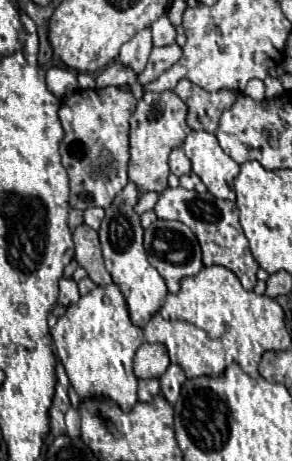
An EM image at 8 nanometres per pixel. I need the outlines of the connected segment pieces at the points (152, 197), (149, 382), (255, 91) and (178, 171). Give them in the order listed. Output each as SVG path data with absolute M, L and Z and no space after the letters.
M145 193L145 195L141 195L141 197L139 197L139 201L137 201L137 205L135 205L135 213L143 215L145 211L151 211L151 209L155 207L157 199L159 199L159 195L157 195L157 193Z
M141 379L137 395L139 395L139 401L151 403L151 399L159 395L159 379Z
M251 79L251 83L247 83L247 89L245 93L255 99L255 101L261 101L265 97L265 83L261 79Z
M177 147L177 149L171 151L171 155L169 155L169 167L171 167L171 173L177 175L177 177L181 177L181 175L185 175L185 173L191 171L191 161L187 159L187 155L183 153L181 147Z

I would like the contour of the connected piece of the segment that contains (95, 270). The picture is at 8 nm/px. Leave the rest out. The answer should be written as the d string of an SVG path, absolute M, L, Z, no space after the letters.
M83 223L73 231L73 243L75 243L75 261L79 263L79 267L87 271L95 285L107 287L111 283L111 275L103 265L97 231Z

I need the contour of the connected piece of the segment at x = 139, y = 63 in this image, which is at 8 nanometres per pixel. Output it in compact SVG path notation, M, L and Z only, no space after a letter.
M145 27L141 29L131 41L127 41L123 47L121 47L121 53L119 53L119 61L121 63L127 63L135 69L135 73L141 73L143 67L147 65L147 59L149 59L149 53L153 49L153 41L151 41L151 29Z

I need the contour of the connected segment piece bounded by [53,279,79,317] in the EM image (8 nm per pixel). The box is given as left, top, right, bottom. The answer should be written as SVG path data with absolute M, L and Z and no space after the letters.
M61 279L59 281L59 299L57 299L57 309L53 311L53 315L61 315L71 303L79 301L79 291L77 291L77 283L73 279Z

